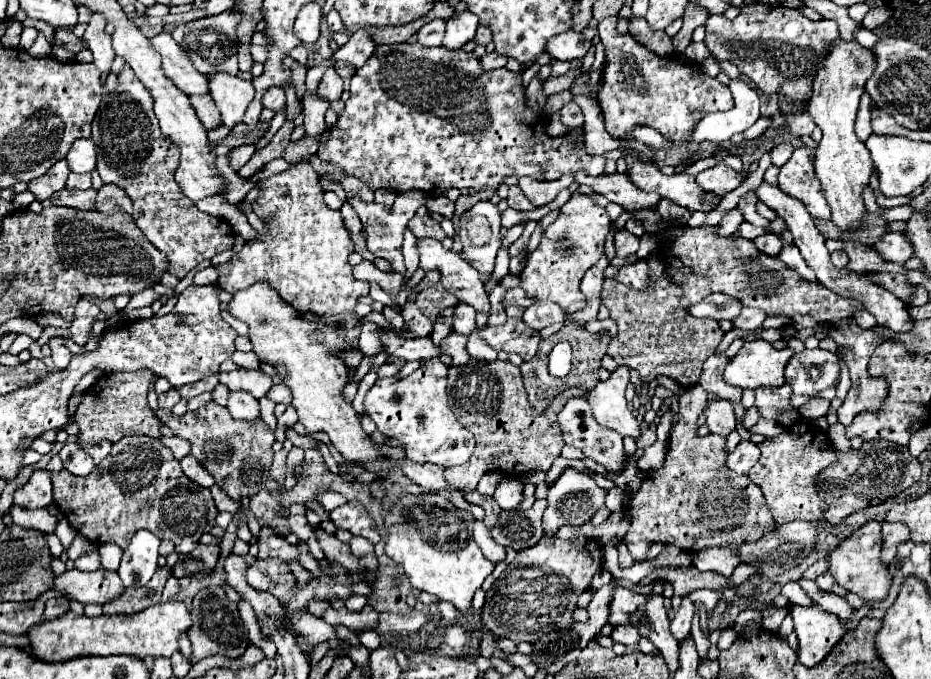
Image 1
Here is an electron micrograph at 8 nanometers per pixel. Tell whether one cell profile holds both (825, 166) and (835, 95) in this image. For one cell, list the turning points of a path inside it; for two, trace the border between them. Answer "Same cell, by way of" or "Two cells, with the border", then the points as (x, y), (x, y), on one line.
Same cell, by way of (833, 131)

